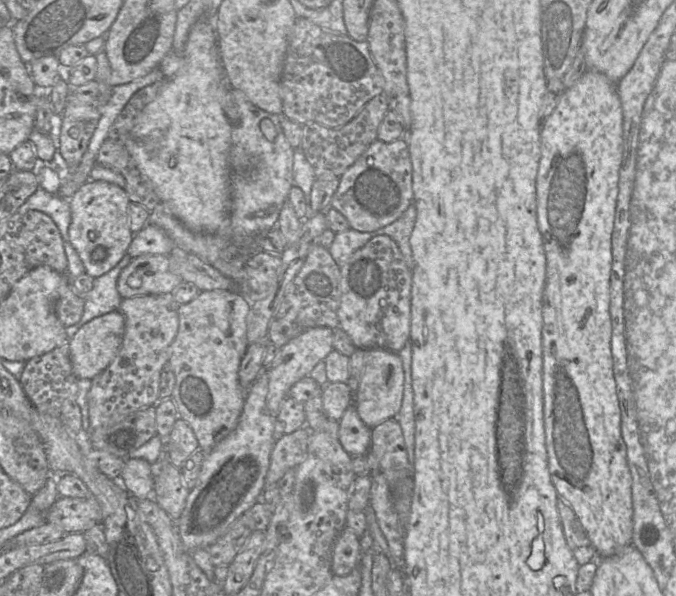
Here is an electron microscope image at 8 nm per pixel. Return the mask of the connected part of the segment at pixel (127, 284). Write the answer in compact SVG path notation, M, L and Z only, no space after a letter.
M146 254L132 259L122 270L117 290L122 298L140 295L165 294L183 280L169 270L167 255Z

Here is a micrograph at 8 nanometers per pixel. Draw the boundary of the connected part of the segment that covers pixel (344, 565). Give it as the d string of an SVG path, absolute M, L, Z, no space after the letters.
M345 527L337 536L331 560L333 575L344 576L359 566L362 551L357 535L348 527Z

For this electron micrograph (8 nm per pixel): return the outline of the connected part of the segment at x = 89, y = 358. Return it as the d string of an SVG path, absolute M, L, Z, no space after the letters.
M120 310L93 318L85 323L69 340L73 372L78 379L92 380L104 371L118 354L125 332L125 319Z

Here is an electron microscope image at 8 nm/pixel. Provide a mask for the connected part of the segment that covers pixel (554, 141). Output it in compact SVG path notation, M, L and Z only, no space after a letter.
M588 69L571 87L566 88L551 114L543 118L539 132L539 152L535 175L535 205L537 225L543 242L545 280L541 312L541 358L543 375L543 427L546 464L550 481L560 500L568 504L596 550L598 558L608 558L632 546L633 503L631 474L626 446L621 435L621 419L611 357L612 232L618 194L618 174L623 154L623 113L616 83L604 74Z

